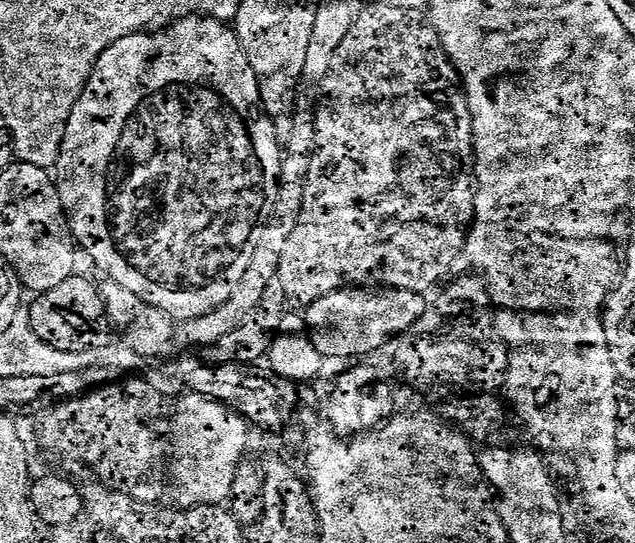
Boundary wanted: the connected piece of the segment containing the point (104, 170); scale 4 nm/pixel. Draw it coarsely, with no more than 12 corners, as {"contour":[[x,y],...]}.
{"contour":[[238,34],[100,55],[60,203],[109,280],[195,321],[278,197]]}

